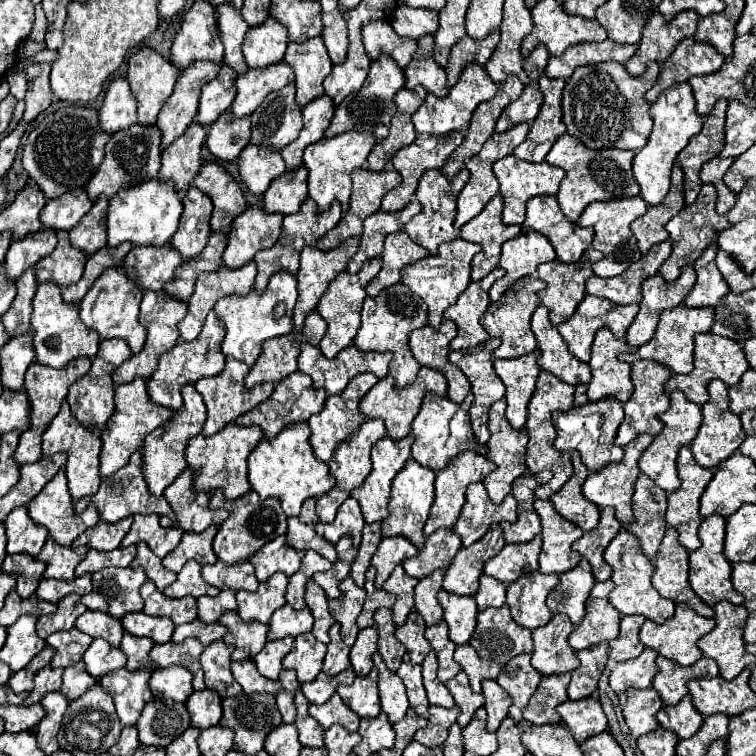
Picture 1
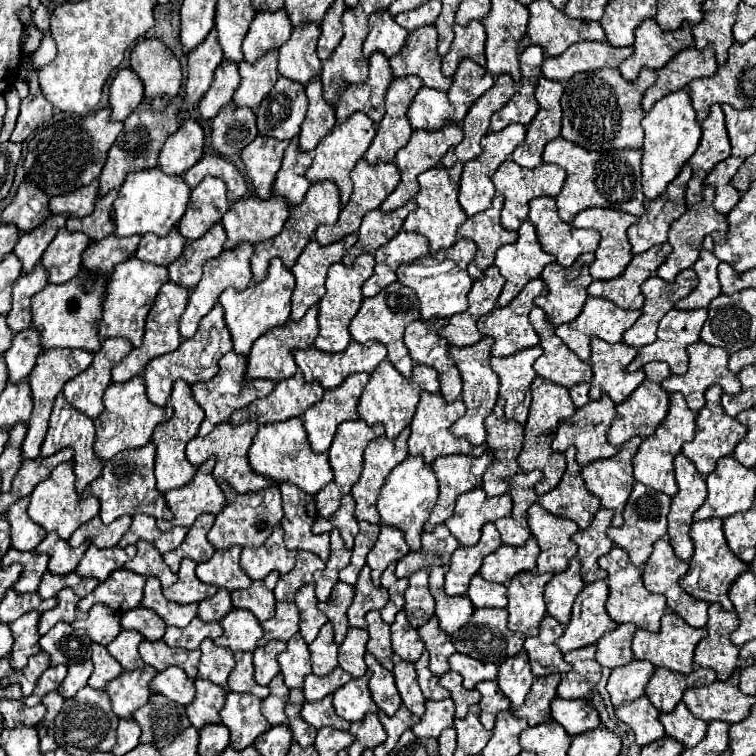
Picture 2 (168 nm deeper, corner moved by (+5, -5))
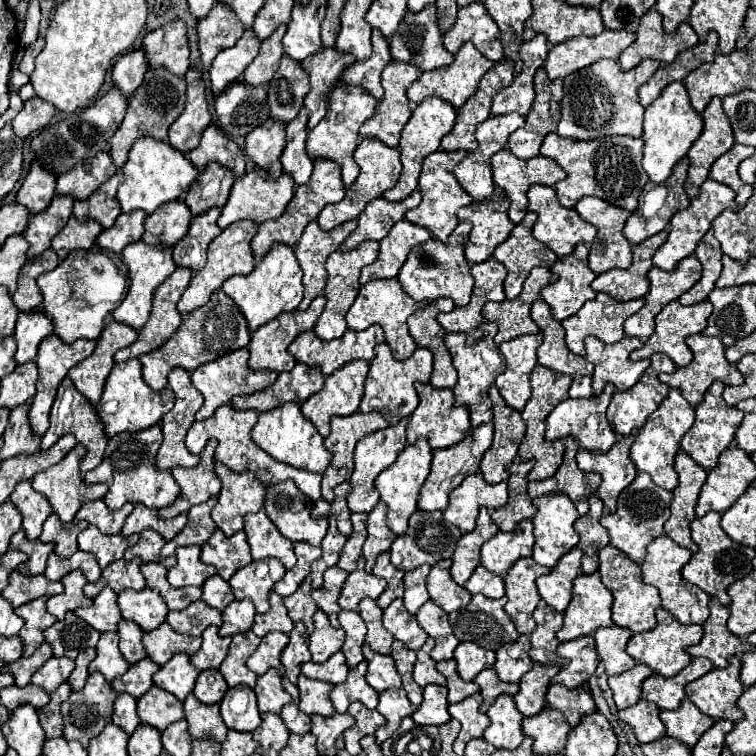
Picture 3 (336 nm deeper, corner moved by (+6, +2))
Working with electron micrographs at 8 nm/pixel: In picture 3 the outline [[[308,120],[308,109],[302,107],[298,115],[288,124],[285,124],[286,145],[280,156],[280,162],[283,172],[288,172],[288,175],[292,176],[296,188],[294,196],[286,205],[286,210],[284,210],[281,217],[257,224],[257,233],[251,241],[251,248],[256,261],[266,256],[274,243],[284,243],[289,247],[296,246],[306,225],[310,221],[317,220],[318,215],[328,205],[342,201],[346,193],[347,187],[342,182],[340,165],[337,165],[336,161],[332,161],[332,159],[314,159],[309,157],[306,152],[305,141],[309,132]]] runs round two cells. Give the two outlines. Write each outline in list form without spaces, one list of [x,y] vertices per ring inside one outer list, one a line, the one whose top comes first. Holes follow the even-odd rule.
[[[302,107],[298,115],[285,124],[286,145],[280,162],[283,172],[292,176],[296,187],[309,181],[314,165],[314,158],[309,157],[305,145],[309,132],[308,120],[308,109]]]
[[[315,158],[312,170],[312,176],[309,181],[295,188],[294,196],[286,205],[286,210],[281,217],[274,220],[264,221],[264,223],[257,224],[257,233],[251,241],[251,248],[255,255],[255,260],[266,256],[270,251],[272,244],[284,243],[289,247],[294,247],[298,244],[300,236],[310,223],[310,221],[317,220],[318,215],[328,205],[342,201],[346,193],[347,187],[344,186],[341,177],[341,167],[332,159]]]

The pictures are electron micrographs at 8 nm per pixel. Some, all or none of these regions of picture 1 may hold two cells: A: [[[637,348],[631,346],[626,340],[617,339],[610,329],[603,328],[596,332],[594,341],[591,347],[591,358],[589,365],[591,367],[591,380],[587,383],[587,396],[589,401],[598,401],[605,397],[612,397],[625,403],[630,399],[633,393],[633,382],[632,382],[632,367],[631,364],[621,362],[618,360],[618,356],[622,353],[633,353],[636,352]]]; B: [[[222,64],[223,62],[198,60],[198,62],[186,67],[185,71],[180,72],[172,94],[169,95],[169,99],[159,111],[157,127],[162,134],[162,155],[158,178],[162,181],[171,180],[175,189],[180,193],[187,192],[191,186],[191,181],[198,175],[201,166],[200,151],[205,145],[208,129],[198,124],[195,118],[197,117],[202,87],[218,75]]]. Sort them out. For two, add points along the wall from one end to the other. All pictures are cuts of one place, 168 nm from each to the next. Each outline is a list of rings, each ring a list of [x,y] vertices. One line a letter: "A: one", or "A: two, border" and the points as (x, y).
A: one
B: two, border (195, 121), (179, 135), (162, 149)

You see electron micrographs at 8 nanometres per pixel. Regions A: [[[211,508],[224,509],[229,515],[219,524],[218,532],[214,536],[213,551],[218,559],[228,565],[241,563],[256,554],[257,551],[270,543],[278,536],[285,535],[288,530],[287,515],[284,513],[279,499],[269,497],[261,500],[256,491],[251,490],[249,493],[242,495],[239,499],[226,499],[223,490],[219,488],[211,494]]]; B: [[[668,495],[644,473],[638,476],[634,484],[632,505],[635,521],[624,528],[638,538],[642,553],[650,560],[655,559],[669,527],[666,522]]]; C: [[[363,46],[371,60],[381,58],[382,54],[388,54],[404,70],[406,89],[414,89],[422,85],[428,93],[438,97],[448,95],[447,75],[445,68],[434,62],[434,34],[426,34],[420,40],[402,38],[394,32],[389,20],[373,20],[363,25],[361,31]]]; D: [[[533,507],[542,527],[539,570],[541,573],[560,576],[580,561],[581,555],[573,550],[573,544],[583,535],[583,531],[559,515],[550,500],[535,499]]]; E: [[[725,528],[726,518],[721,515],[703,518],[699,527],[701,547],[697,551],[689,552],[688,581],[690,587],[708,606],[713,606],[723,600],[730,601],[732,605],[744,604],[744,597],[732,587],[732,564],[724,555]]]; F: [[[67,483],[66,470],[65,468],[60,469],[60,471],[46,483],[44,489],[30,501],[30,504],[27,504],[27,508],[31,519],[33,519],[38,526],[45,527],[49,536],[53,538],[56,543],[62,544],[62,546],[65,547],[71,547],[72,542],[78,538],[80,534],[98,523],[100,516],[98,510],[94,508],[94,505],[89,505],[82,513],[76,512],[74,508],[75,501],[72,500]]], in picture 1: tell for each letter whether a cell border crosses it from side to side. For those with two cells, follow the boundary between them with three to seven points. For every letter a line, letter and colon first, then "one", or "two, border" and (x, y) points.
A: one
B: one
C: two, border (417, 40), (412, 57), (402, 67)
D: one
E: one
F: one

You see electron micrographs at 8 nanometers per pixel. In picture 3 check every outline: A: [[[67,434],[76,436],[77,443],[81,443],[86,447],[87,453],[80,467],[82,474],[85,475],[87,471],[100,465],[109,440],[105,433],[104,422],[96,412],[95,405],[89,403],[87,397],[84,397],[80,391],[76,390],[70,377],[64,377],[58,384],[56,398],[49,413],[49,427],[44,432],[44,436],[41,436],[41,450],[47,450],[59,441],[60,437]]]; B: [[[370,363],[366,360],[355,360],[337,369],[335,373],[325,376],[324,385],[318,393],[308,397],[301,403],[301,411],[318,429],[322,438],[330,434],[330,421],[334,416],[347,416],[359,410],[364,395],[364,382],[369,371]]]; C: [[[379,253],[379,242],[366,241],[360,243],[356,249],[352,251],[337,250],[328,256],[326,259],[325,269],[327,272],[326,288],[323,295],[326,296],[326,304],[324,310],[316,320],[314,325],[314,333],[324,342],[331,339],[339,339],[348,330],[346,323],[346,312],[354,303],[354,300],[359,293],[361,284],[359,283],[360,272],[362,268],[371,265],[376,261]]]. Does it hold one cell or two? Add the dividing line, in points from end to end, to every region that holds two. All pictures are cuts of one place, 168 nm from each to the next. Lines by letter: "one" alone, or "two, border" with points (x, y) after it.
A: one
B: one
C: one

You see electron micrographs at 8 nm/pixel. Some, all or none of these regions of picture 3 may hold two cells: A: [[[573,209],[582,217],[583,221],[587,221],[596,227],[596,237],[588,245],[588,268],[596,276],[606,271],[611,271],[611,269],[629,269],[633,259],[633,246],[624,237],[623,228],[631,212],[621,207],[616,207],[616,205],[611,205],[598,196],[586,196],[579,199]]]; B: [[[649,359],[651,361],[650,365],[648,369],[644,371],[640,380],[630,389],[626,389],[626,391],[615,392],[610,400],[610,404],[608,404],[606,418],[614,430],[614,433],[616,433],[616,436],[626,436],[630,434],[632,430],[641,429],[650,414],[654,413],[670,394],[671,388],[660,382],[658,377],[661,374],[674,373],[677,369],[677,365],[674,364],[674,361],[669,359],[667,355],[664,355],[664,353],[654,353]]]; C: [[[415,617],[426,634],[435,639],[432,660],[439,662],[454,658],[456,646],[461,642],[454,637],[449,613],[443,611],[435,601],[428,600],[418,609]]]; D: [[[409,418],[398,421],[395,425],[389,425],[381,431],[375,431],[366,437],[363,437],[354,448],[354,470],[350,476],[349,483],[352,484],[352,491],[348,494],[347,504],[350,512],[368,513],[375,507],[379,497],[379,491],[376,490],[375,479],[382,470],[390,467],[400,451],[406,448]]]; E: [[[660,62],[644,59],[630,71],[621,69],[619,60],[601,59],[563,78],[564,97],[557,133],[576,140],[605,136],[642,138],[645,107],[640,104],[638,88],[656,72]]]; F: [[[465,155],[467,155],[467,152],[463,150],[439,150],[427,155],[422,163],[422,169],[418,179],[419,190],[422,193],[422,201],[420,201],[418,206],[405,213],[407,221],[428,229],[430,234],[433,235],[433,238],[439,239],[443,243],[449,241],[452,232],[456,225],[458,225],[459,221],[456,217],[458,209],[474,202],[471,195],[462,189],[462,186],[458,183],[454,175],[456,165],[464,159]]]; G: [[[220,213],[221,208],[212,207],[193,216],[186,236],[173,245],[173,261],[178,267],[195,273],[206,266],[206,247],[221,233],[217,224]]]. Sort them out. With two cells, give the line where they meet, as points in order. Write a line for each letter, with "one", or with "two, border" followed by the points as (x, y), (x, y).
A: one
B: one
C: one
D: one
E: one
F: one
G: one

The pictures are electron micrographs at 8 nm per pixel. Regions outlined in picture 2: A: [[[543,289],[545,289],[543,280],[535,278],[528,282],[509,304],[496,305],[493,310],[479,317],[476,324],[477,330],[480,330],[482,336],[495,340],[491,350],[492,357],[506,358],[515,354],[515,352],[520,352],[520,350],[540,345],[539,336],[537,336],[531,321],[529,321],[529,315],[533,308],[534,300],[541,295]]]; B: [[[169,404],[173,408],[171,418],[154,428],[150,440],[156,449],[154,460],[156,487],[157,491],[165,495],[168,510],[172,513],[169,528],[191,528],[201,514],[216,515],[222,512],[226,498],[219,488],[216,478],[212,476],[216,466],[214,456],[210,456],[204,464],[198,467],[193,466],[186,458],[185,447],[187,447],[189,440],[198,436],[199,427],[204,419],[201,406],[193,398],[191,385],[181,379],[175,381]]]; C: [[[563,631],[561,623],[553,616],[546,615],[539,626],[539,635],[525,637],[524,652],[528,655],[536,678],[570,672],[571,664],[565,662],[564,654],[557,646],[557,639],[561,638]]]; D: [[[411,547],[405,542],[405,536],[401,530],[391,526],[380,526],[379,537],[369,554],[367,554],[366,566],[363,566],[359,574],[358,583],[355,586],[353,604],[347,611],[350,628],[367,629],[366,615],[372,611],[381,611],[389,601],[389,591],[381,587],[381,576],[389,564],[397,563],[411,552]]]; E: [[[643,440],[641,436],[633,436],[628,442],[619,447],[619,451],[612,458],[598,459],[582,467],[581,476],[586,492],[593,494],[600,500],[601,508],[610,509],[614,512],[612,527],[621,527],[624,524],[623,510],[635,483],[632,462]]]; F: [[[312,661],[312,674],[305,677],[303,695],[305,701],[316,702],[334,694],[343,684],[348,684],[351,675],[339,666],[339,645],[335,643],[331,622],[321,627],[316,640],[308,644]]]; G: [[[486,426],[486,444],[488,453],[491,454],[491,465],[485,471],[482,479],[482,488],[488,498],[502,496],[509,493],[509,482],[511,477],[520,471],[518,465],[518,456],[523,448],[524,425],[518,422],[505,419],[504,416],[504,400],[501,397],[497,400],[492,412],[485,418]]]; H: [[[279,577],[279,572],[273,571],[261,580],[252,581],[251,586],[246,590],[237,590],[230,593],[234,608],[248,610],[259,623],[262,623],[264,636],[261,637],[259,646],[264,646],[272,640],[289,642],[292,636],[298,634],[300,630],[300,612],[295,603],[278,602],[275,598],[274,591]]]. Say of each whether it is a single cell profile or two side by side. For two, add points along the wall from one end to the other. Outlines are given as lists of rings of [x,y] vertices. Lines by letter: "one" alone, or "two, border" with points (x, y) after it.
A: one
B: two, border (197, 467), (187, 483), (180, 487), (169, 489), (165, 494)
C: one
D: two, border (366, 564), (370, 570), (370, 580), (380, 587)
E: one
F: two, border (338, 666), (327, 675), (312, 674)
G: one
H: two, border (278, 602), (275, 605), (273, 615), (261, 622)

